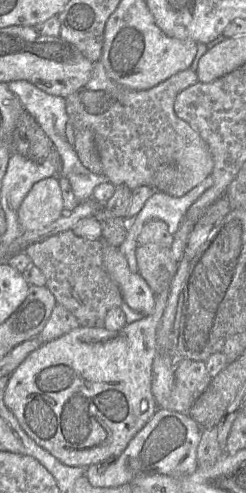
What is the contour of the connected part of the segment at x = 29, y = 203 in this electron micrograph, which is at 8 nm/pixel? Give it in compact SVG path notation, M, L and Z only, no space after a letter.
M58 177L38 181L20 205L17 216L24 231L40 230L64 214Z

